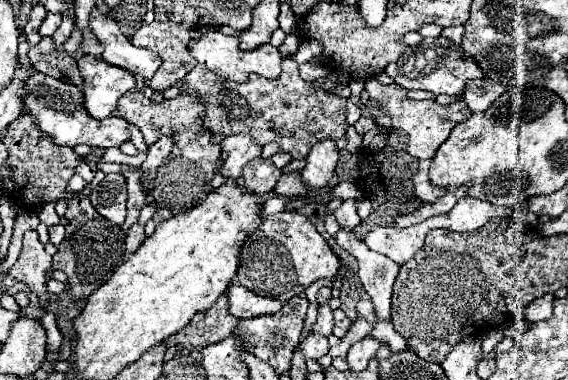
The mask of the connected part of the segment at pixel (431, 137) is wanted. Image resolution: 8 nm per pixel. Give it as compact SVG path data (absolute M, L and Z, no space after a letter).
M376 78L366 80L364 82L364 90L368 92L370 100L374 100L380 106L380 110L392 118L392 128L396 128L396 130L406 134L408 154L412 154L414 158L434 158L436 150L450 136L452 128L458 122L470 118L470 114L472 114L464 100L458 100L458 102L448 104L448 106L442 106L442 104L438 104L434 100L410 100L406 88L402 88L398 84L384 86Z

